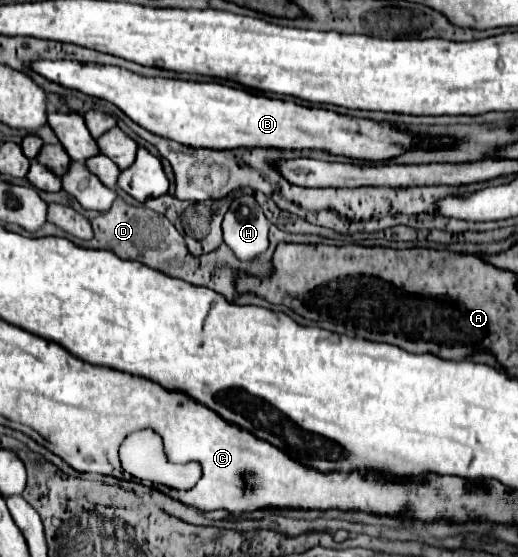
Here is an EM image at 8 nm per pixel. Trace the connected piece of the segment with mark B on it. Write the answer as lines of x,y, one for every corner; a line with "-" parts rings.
33,60
29,68
55,84
107,100
121,108
135,124
143,126
145,130
193,148
319,148
335,156
347,156
355,160
389,160
403,154
409,146
421,142
419,138
413,138
411,134
401,132
385,122
379,124
371,120
341,116
331,110
273,100
217,82
147,78
121,66
77,60

